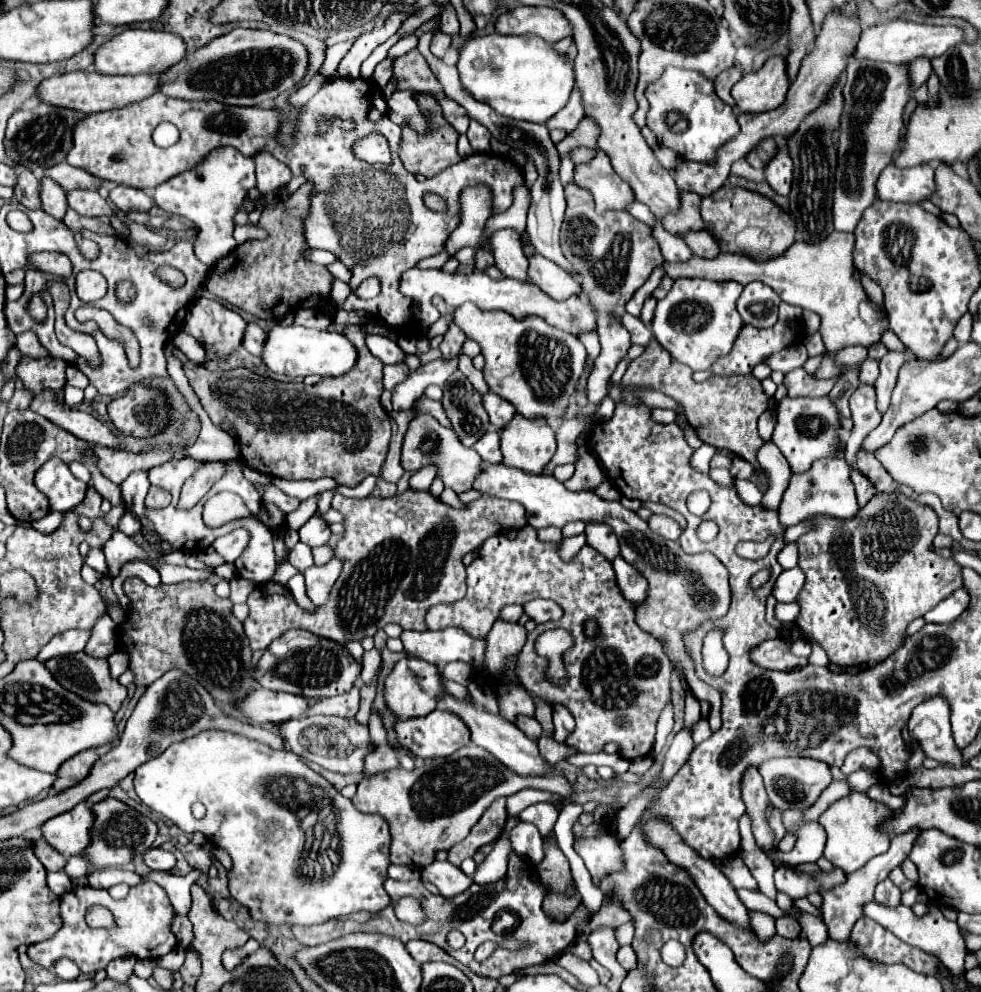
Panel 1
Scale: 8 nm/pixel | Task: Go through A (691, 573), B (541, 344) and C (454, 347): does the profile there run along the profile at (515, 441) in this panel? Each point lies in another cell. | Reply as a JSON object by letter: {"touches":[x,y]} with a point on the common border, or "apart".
{"A":{"touches":[522,469]},"B":{"touches":[532,417]},"C":"apart"}

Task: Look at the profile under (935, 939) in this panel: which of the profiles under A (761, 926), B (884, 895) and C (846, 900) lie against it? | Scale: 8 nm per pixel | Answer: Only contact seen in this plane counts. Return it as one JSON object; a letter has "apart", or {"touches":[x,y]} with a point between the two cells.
{"A":"apart","B":{"touches":[886,904]},"C":{"touches":[864,904]}}

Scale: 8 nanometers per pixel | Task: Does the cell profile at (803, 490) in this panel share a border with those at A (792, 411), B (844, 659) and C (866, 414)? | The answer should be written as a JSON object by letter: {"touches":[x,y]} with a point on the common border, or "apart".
{"A":{"touches":[820,457]},"B":{"touches":[835,516]},"C":{"touches":[844,454]}}

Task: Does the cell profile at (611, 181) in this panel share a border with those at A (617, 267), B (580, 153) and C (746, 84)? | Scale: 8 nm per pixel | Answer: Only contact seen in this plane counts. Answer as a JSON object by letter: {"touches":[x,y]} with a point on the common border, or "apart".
{"A":{"touches":[594,201]},"B":{"touches":[588,162]},"C":"apart"}

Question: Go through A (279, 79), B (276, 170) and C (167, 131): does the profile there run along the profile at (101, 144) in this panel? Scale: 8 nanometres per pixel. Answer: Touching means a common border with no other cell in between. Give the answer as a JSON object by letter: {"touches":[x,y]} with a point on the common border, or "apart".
{"A":{"touches":[214,100]},"B":{"touches":[260,151]},"C":{"touches":[155,128]}}

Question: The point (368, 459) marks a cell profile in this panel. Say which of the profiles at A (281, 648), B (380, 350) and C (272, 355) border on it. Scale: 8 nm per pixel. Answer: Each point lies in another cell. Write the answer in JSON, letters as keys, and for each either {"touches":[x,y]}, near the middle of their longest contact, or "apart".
{"A":"apart","B":{"touches":[367,346]},"C":{"touches":[354,365]}}

